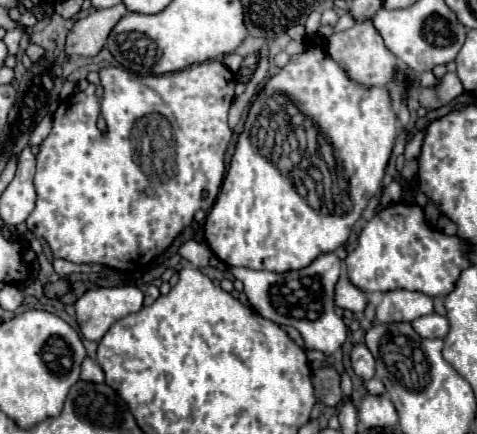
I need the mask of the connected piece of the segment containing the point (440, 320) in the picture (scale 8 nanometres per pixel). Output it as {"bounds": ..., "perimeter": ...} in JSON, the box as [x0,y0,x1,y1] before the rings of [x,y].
{"bounds":[412,314,448,338],"perimeter":[[[428,314],[422,318],[416,318],[412,322],[412,328],[422,336],[422,338],[444,338],[448,334],[448,320],[438,314]]]}

